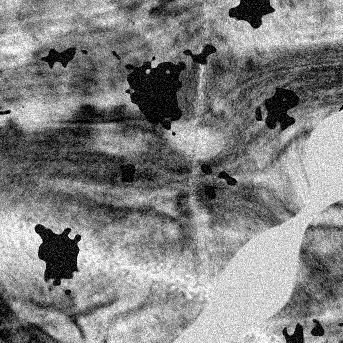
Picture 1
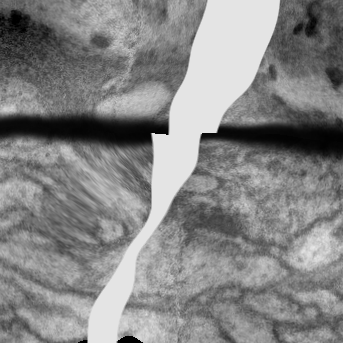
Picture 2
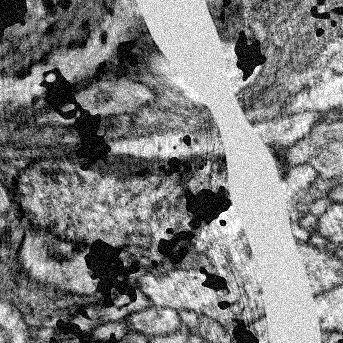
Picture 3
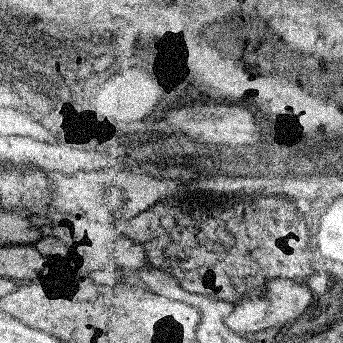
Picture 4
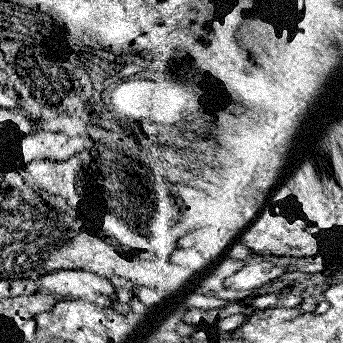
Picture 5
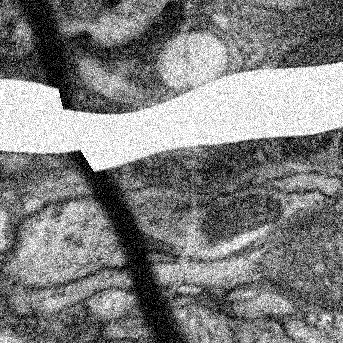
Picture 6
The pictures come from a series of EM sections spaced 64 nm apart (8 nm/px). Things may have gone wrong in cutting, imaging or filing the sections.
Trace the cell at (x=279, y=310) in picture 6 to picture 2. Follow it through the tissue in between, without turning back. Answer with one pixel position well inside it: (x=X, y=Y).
(x=16, y=191)

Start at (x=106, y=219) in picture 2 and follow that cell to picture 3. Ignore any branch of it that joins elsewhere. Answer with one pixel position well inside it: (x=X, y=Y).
(x=300, y=234)

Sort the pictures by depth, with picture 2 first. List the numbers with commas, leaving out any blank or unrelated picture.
2, 3, 4, 1, 5, 6

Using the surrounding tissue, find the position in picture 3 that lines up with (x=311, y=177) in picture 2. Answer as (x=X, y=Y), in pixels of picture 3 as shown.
(x=96, y=206)

